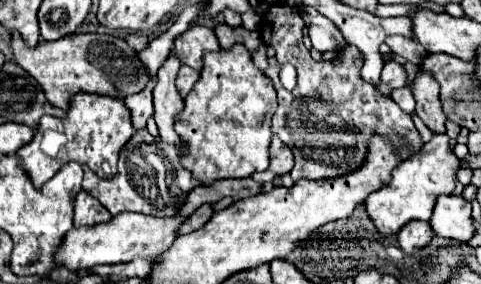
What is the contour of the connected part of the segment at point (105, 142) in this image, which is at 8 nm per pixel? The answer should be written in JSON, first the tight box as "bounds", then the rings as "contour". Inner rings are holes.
{"bounds":[16,93,134,189],"contour":[[[78,93],[76,97],[72,97],[72,109],[68,109],[64,119],[56,119],[50,115],[42,117],[34,139],[28,145],[24,145],[16,153],[16,157],[20,157],[20,167],[30,177],[36,189],[40,189],[52,175],[56,175],[70,161],[88,165],[98,177],[112,179],[116,175],[118,153],[130,141],[132,135],[134,129],[124,99]]]}

